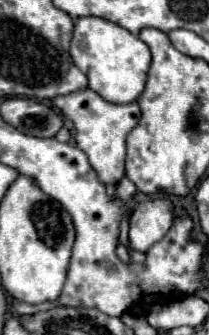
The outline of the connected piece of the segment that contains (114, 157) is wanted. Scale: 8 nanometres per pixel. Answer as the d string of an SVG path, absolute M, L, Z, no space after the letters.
M86 88L82 92L74 92L68 96L54 98L54 106L62 110L66 118L74 122L74 140L76 146L82 148L98 172L98 178L104 184L116 184L124 176L124 158L126 158L126 136L140 120L138 102L128 104L112 104L98 96L94 90Z

